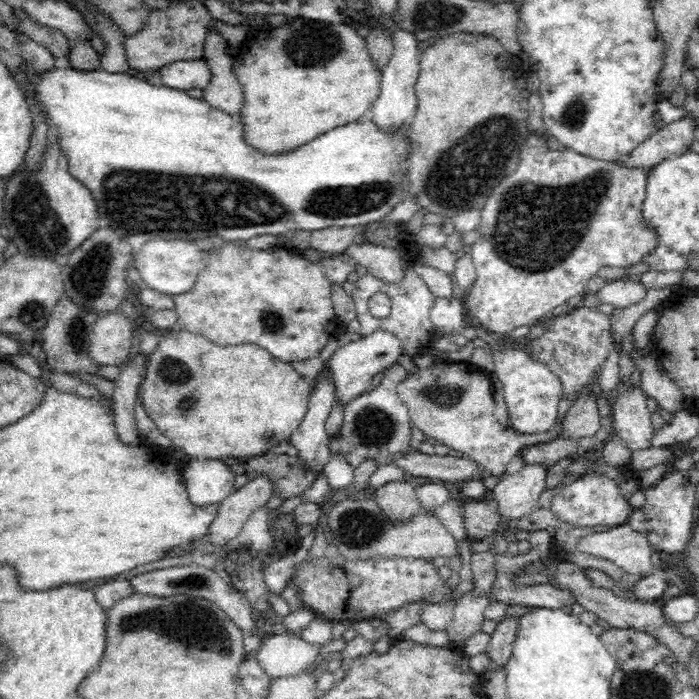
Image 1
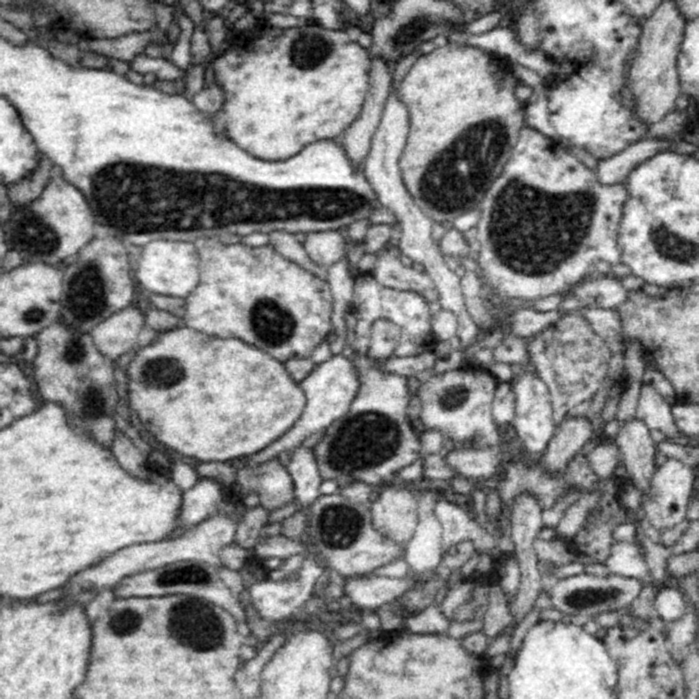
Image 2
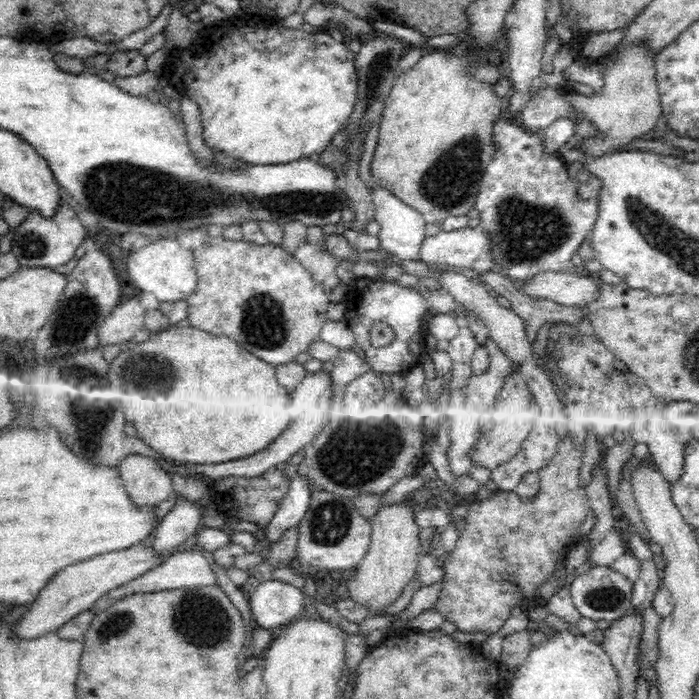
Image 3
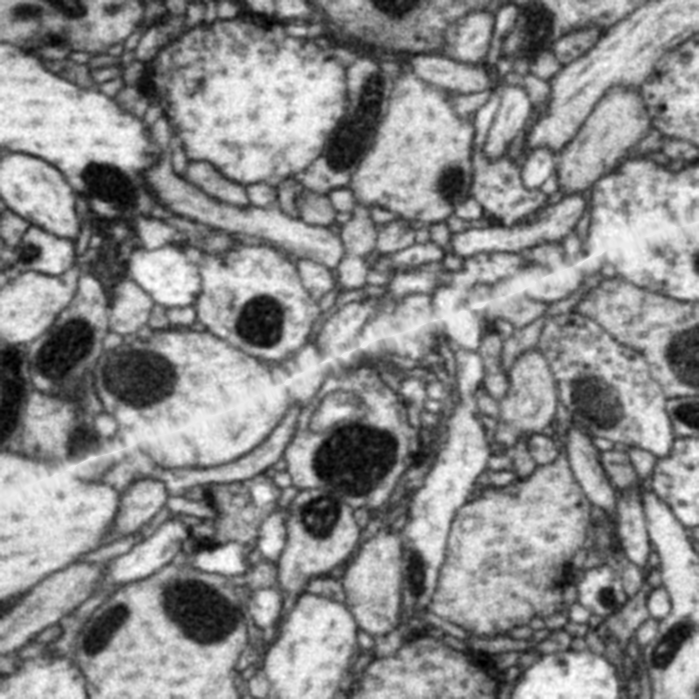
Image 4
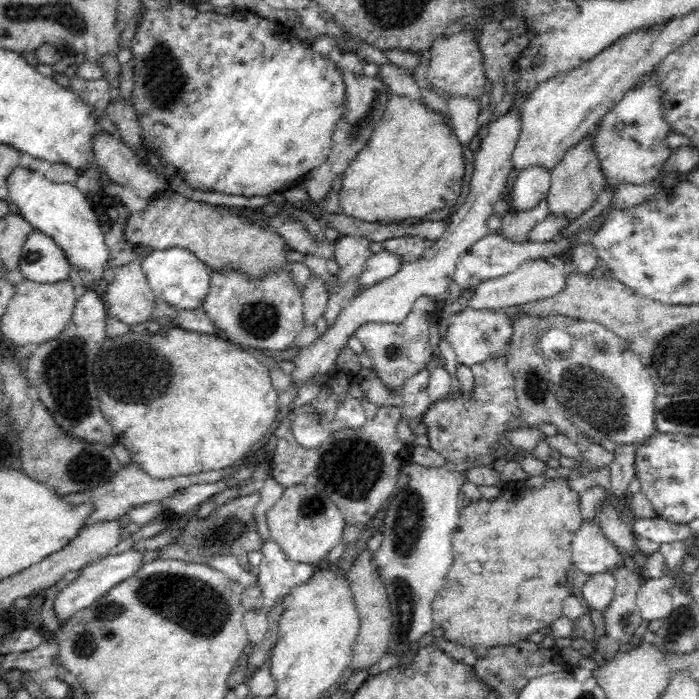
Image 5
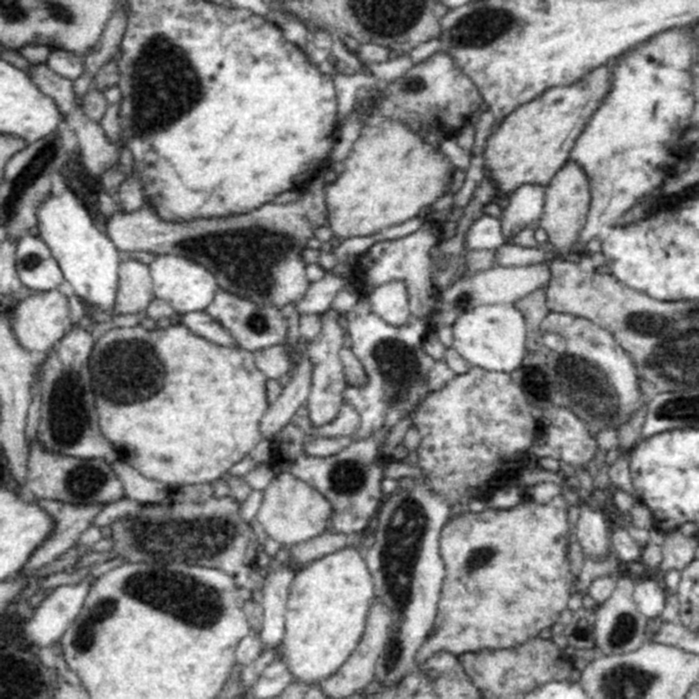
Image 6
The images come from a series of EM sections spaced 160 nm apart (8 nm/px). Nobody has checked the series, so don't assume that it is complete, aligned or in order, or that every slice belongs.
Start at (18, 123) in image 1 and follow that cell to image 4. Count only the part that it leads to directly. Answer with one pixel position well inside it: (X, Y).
(32, 189)

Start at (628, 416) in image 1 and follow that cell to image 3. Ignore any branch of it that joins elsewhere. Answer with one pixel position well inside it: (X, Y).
(685, 637)

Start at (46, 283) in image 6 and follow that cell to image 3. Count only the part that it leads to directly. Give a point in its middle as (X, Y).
(40, 243)

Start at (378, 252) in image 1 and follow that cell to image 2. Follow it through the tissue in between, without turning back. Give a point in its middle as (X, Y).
(388, 271)

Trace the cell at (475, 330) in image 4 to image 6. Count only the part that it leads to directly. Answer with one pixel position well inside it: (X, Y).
(493, 338)

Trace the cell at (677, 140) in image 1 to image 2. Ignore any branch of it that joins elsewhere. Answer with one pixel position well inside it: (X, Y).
(613, 171)

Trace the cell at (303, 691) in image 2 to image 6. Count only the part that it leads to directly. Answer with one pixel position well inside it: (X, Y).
(327, 609)

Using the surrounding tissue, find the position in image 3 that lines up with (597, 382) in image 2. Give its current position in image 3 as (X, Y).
(593, 382)

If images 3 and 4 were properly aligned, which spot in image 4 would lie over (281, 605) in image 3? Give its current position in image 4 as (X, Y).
(281, 603)

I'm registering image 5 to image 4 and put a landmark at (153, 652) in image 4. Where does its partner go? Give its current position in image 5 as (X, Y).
(149, 654)

